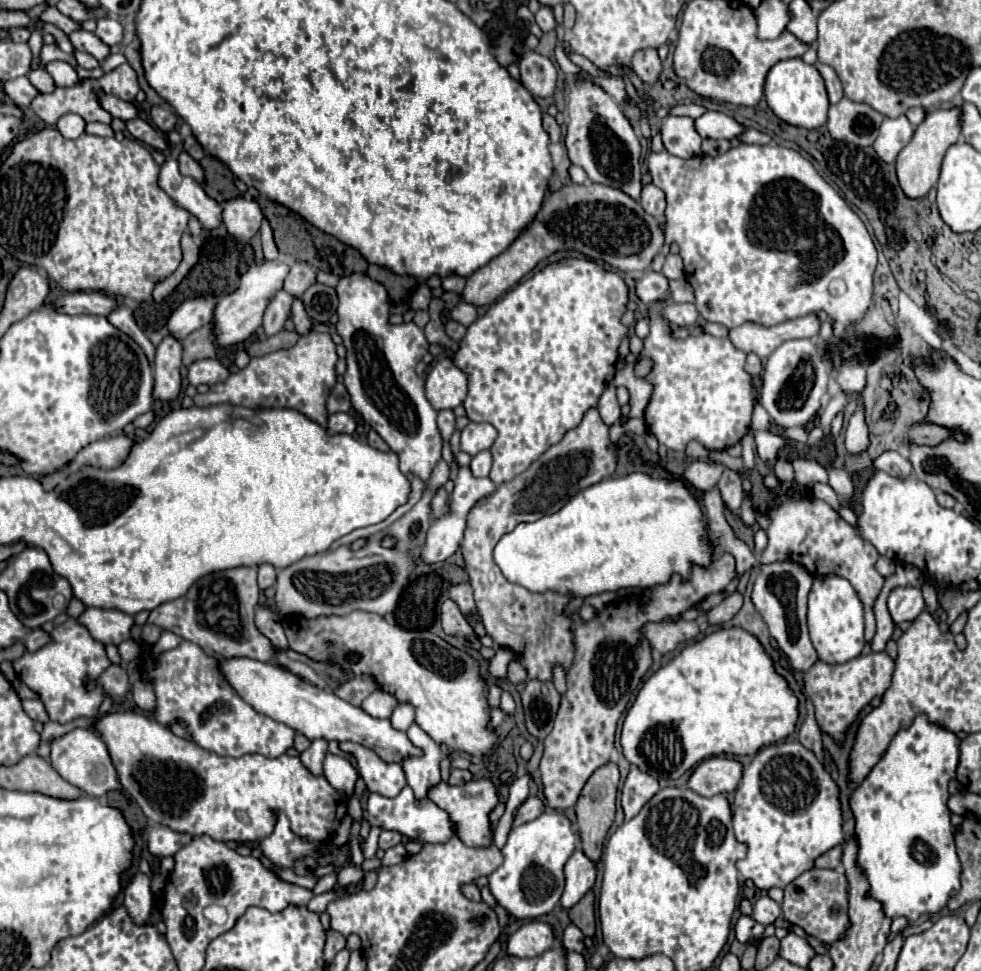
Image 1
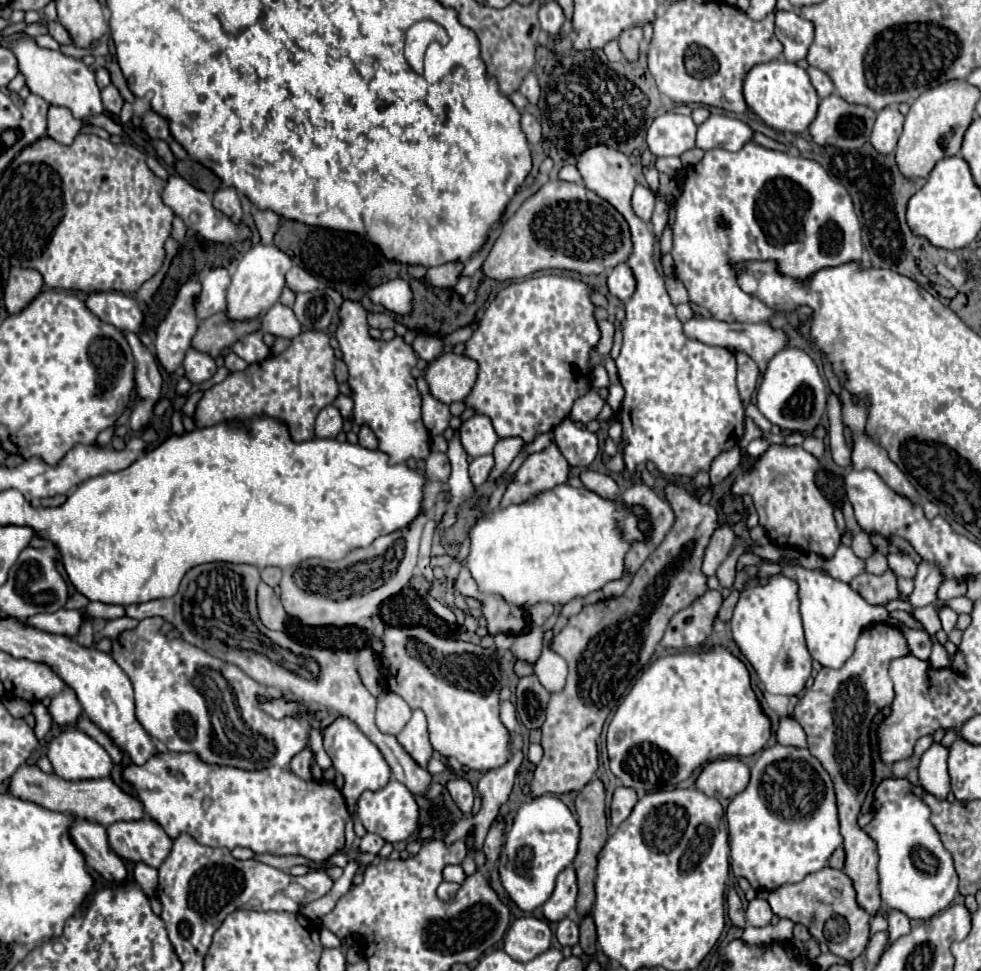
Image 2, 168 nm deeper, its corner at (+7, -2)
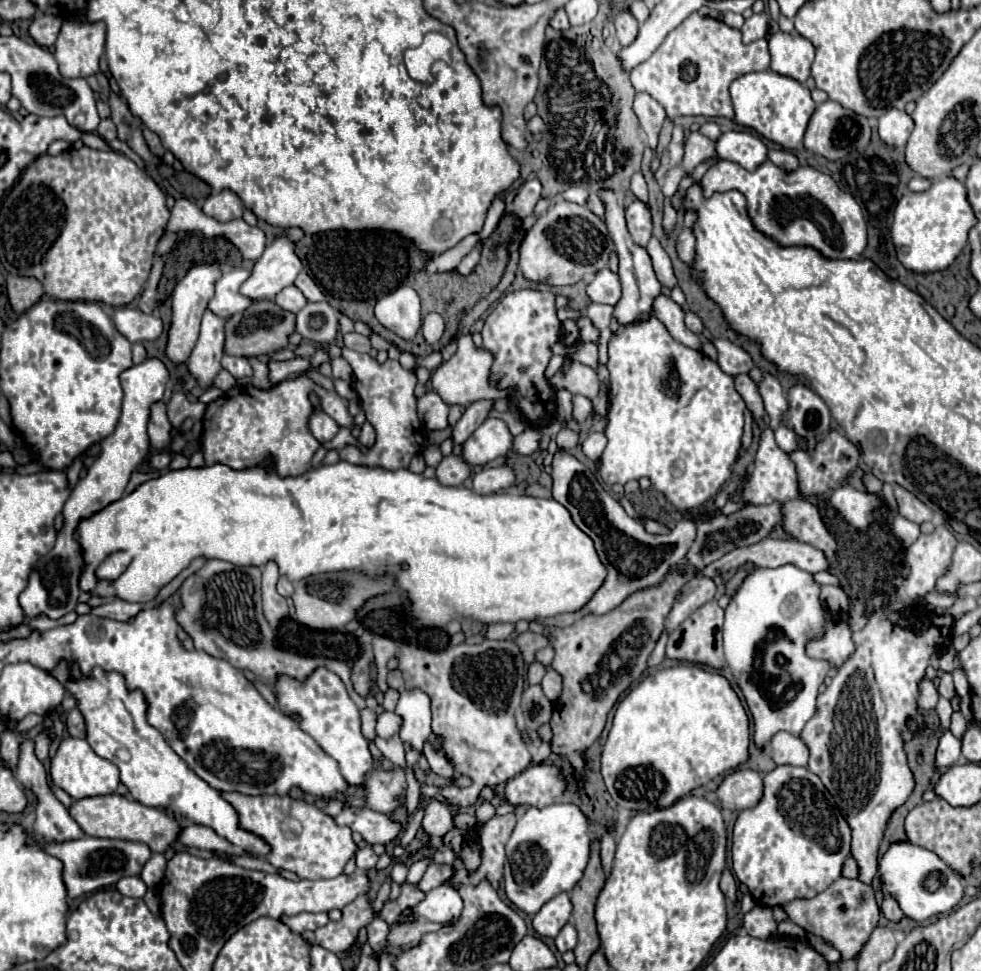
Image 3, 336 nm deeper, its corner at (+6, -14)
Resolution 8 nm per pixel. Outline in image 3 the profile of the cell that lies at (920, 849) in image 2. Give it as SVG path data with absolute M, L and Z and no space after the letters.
M907 840L891 842L887 852L881 856L879 878L883 894L893 896L903 914L915 922L925 922L937 914L949 914L963 898L961 878L937 854Z

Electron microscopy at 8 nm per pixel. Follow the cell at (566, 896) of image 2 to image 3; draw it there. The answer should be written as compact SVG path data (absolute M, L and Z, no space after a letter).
M567 892L557 894L555 898L551 898L533 918L533 928L537 934L541 936L549 936L555 938L559 934L559 930L569 922L573 912L573 904Z

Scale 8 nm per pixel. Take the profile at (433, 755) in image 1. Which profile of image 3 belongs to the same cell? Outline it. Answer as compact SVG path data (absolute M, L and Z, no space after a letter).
M403 690L395 712L403 718L399 732L401 742L417 752L423 752L423 746L431 734L429 696L421 690Z

